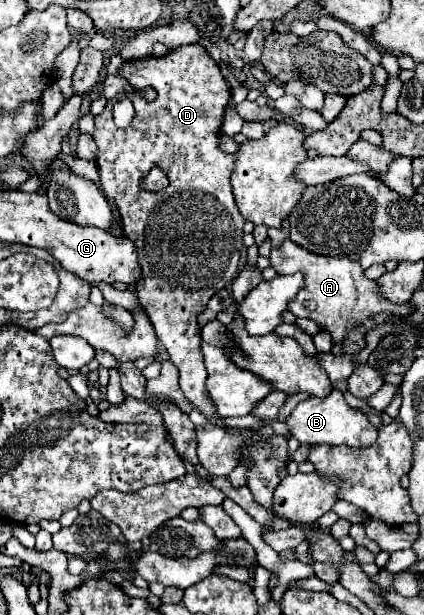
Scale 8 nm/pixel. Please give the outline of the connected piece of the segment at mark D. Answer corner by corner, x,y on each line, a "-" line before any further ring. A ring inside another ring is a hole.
184,45
172,49
168,55
156,59
138,59
128,61
120,75
128,79
132,91
122,95
134,105
134,119
126,129
118,129
112,119
112,107
116,99
108,101
106,109
96,115
94,139
98,145
96,165
102,177
102,191
106,199
112,199
122,223
122,235
136,245
138,263
142,269
142,279
136,283
136,295
140,305
144,307
148,319
152,321
160,343
166,347
170,361
180,371
180,389
192,401
196,409
200,409
208,417
218,417
216,409
212,409
212,401
208,401
208,393
204,393
206,369
200,353
200,331
198,331
198,315
206,309
206,303
214,293
224,289
238,271
240,251
242,251
242,227
244,217
236,209
232,197
232,155
218,149
218,131
224,115
224,107
230,101
230,91
218,63
210,59
204,47
200,45
-
142,89
154,89
156,99
146,101
142,97
-
152,167
158,167
168,177
168,187
160,191
142,189
142,179
150,173

